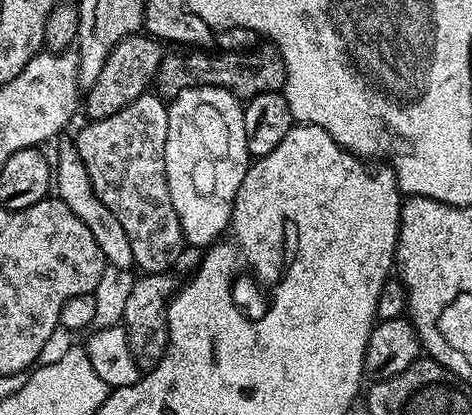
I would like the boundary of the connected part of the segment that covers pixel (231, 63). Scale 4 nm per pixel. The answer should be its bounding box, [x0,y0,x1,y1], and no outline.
[156,42,286,102]

